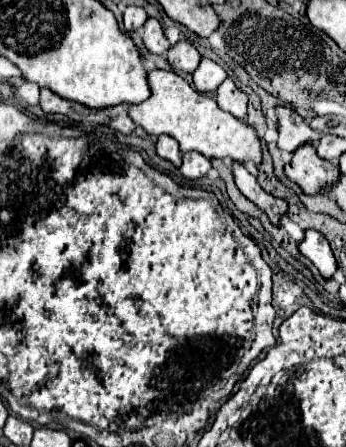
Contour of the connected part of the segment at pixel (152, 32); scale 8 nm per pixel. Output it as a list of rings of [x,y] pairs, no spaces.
[[[151,17],[143,25],[143,43],[145,43],[147,51],[155,53],[155,55],[161,55],[171,47],[169,41],[165,39],[165,35],[163,35],[161,23],[157,19],[151,19]]]

